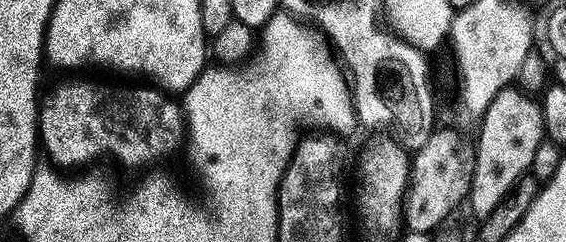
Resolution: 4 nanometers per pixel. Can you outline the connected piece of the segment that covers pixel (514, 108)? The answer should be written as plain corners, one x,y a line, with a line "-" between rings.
512,88
504,91
493,102
487,120
484,122
483,134
476,138
476,165
472,173
472,185
468,205
471,214
480,218
480,221
489,220
490,216
498,210
500,202
507,197
508,191
518,181
523,180
530,169
535,166
536,155
539,153
540,143
546,140
546,132
541,122
540,109
531,105
529,96
522,90

